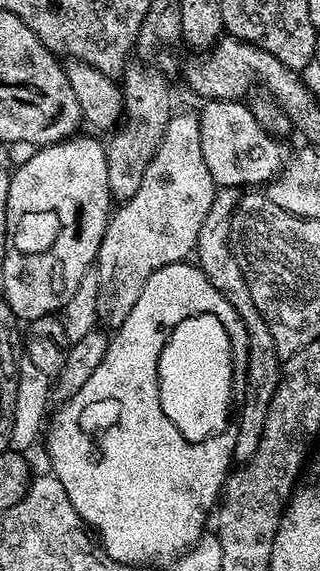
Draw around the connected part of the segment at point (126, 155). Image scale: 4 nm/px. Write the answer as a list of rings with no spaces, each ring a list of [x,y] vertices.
[[[127,63],[126,70],[120,77],[124,119],[117,131],[113,133],[114,141],[106,148],[110,194],[118,202],[136,194],[144,178],[144,170],[150,159],[154,157],[155,150],[160,146],[160,138],[172,115],[170,84],[166,81],[169,79],[149,63],[134,63]]]

